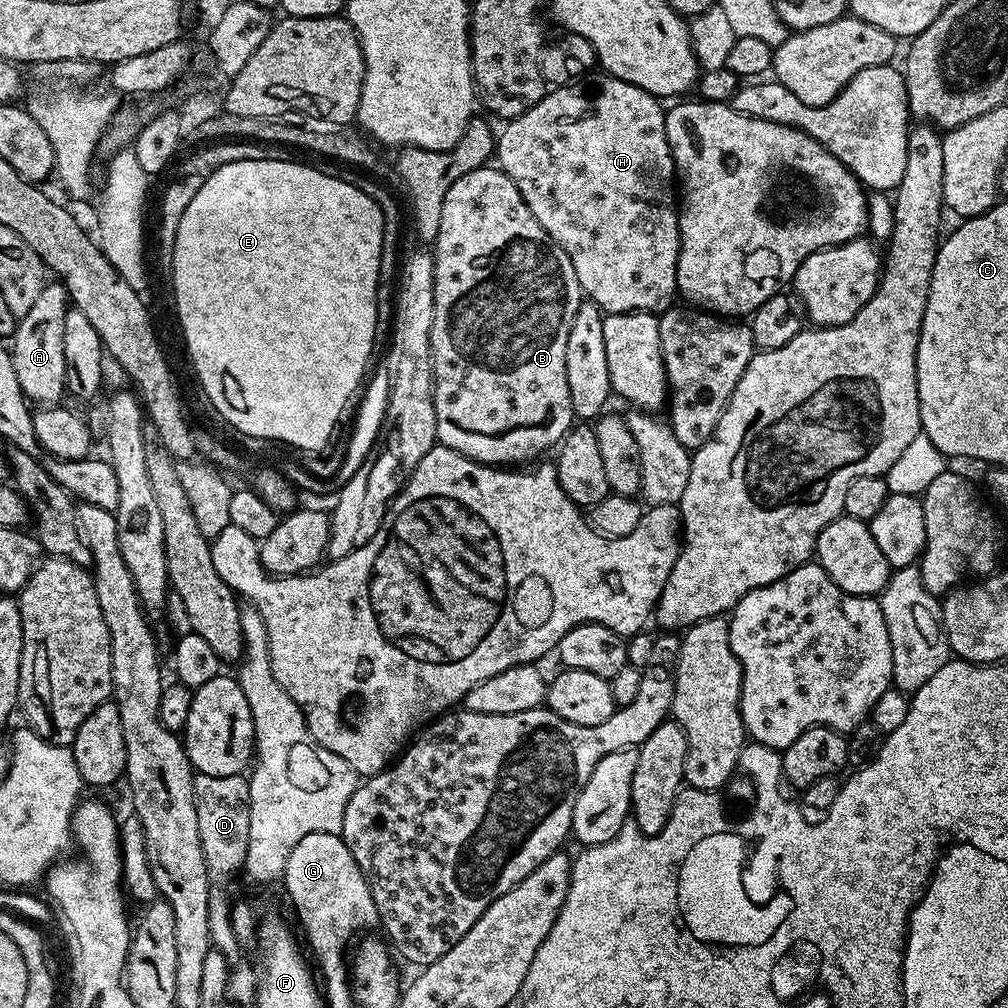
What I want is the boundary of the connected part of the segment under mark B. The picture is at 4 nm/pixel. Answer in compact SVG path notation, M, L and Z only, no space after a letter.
M485 166L458 178L458 182L450 186L446 202L442 202L442 218L434 241L434 259L434 322L428 337L432 347L432 397L437 441L443 447L476 460L479 464L493 466L524 466L540 458L535 456L543 452L551 453L574 424L570 386L566 382L566 338L570 338L574 314L578 314L582 293L578 274L574 274L574 266L566 250L562 250L562 246L558 246L558 242L554 242L554 238L542 230L538 218L530 214L530 206L526 206L512 179L501 172L499 167Z

